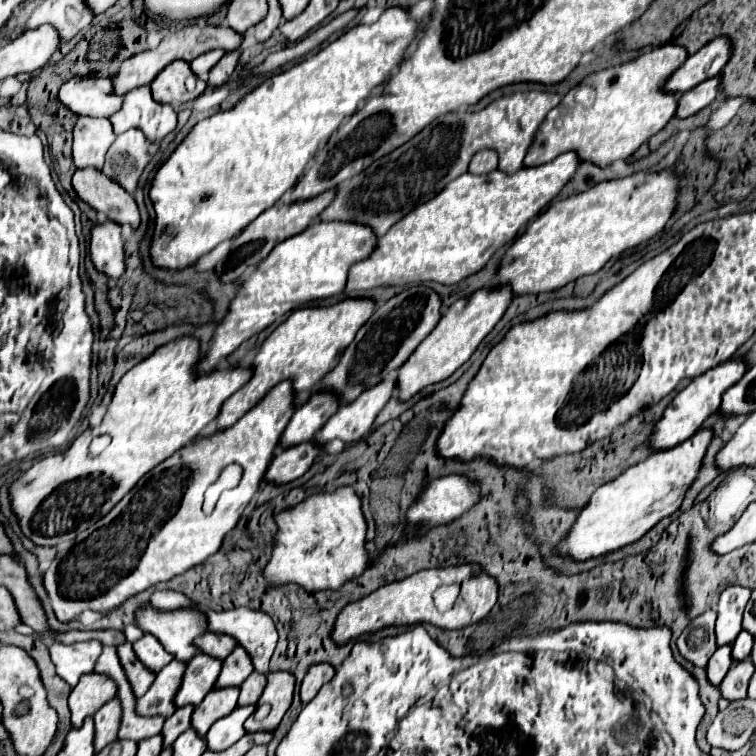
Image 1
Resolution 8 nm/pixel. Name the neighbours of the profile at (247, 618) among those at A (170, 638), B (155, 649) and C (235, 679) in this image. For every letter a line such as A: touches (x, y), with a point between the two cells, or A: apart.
A: touches (204, 618)
B: apart
C: touches (248, 654)

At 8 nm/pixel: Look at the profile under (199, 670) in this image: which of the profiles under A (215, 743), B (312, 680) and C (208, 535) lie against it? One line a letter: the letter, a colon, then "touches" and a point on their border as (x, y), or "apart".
A: apart
B: apart
C: apart

